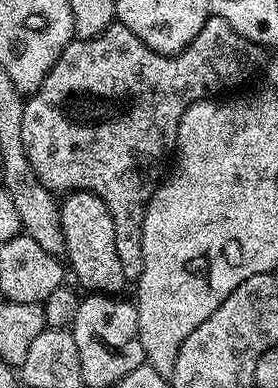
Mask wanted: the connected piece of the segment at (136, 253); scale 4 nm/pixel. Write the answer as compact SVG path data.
M216 16L208 18L205 28L177 55L153 52L153 48L137 40L129 28L112 24L97 36L71 41L45 80L24 101L21 140L25 144L25 156L29 156L29 164L33 164L33 172L52 192L91 190L105 200L117 232L117 256L121 256L121 268L125 268L129 280L138 280L145 264L141 248L143 214L168 169L185 108L249 81L251 73L260 69L259 52L259 44L238 35L225 20Z

